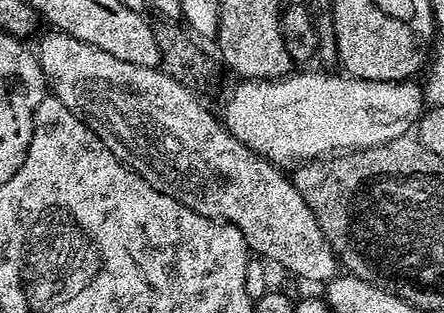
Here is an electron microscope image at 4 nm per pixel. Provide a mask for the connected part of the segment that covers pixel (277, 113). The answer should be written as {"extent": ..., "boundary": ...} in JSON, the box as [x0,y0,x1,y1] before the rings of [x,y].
{"extent":[221,71,425,169],"boundary":[[[303,71],[300,75],[288,73],[282,79],[249,79],[236,82],[236,87],[227,95],[227,104],[223,107],[221,122],[227,128],[227,132],[246,145],[249,150],[256,151],[261,158],[269,159],[280,168],[287,169],[292,165],[298,165],[304,161],[310,161],[320,157],[330,156],[332,153],[342,152],[344,149],[362,149],[365,147],[376,147],[382,143],[388,143],[394,139],[402,139],[408,134],[407,131],[416,126],[420,116],[425,111],[424,88],[415,81],[404,81],[401,83],[390,83],[389,81],[369,81],[368,79],[356,79],[354,77],[344,77],[339,75],[322,75],[319,71]]]}

